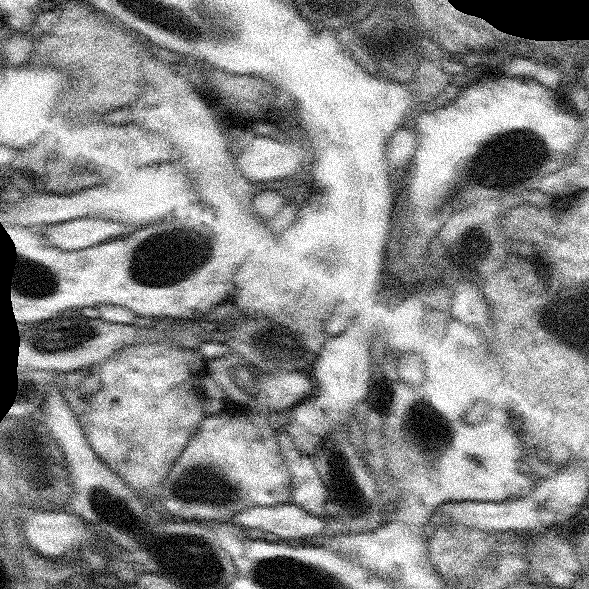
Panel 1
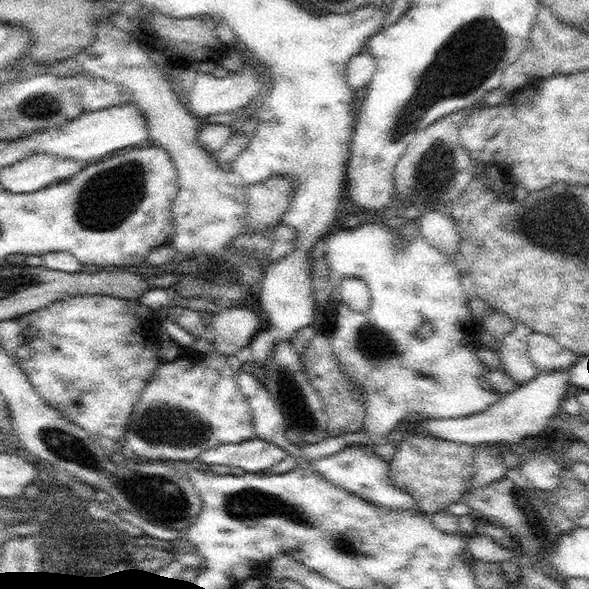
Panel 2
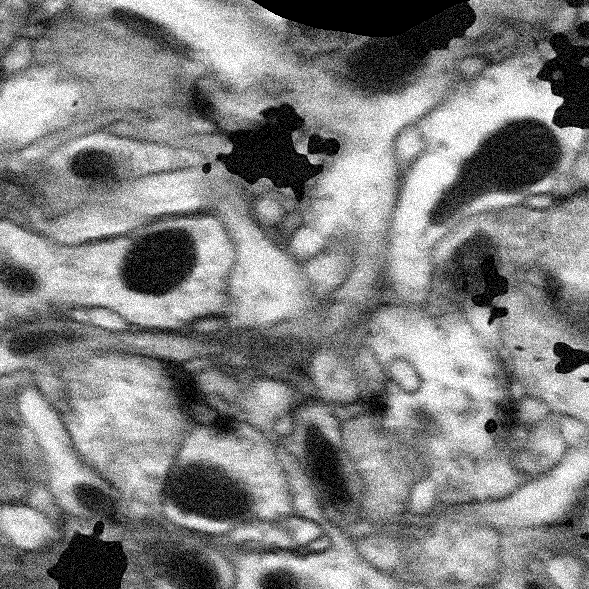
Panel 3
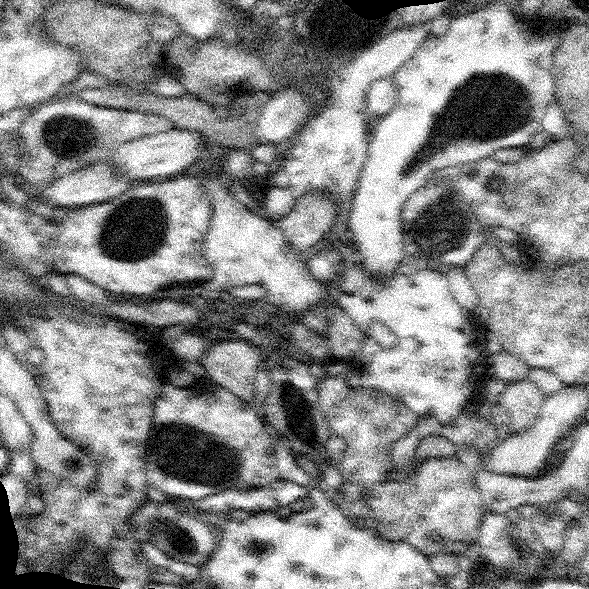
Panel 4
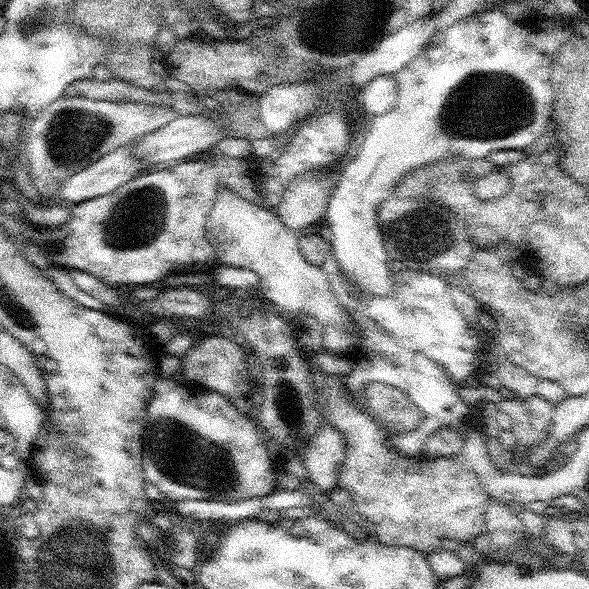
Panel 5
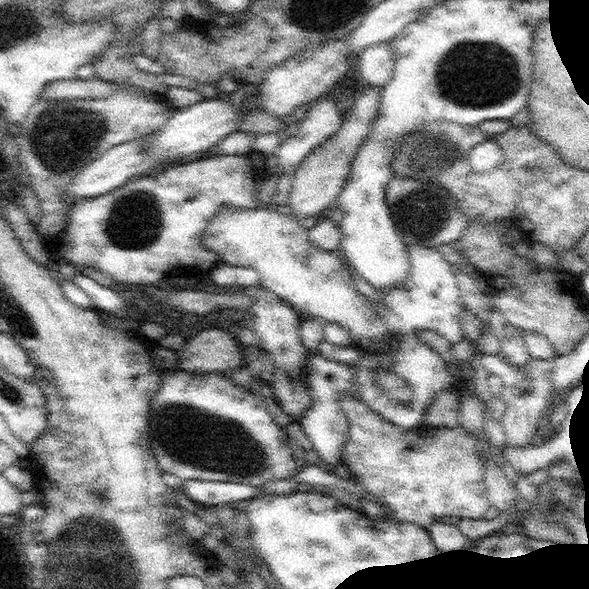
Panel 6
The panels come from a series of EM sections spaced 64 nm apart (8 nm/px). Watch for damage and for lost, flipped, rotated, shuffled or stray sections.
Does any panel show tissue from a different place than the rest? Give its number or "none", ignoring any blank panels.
none

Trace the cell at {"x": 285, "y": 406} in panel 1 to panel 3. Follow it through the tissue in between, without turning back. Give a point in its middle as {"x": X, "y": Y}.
{"x": 265, "y": 401}

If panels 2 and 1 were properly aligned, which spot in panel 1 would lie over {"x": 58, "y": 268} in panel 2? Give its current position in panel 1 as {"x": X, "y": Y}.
{"x": 116, "y": 319}

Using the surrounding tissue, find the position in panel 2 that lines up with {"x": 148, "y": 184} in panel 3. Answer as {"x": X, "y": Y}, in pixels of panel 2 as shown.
{"x": 99, "y": 120}

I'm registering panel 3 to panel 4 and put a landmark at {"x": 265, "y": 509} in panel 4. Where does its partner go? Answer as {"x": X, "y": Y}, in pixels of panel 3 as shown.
{"x": 283, "y": 547}

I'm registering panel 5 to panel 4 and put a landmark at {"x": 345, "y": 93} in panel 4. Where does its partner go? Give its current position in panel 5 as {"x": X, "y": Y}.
{"x": 338, "y": 96}

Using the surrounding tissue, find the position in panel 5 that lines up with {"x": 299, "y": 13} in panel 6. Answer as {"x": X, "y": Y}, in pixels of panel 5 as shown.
{"x": 307, "y": 33}

